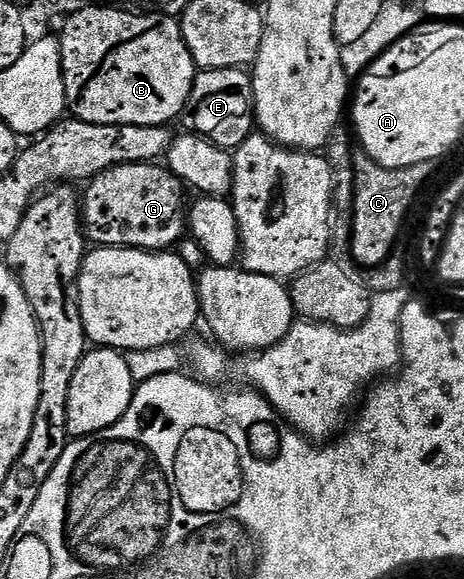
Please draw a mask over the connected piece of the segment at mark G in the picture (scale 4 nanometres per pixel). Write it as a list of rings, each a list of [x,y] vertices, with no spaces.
[[[137,162],[113,166],[111,170],[105,170],[103,174],[89,179],[86,188],[86,195],[83,193],[80,198],[80,213],[85,237],[95,247],[130,246],[133,250],[166,252],[177,247],[187,233],[188,202],[182,199],[184,186],[165,165]]]

